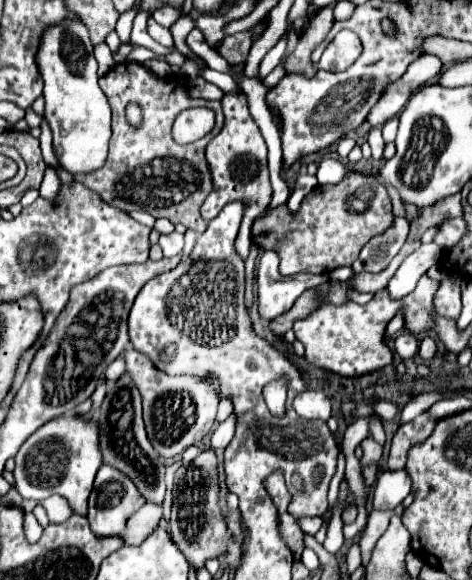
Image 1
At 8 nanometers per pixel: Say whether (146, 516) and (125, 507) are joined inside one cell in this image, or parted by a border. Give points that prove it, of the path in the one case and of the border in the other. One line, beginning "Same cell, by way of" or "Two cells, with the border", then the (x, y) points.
Two cells, with the border (119, 537), (119, 535), (124, 531), (124, 528), (126, 528), (127, 521), (138, 510), (140, 510), (140, 508), (143, 505), (145, 505), (145, 502)

